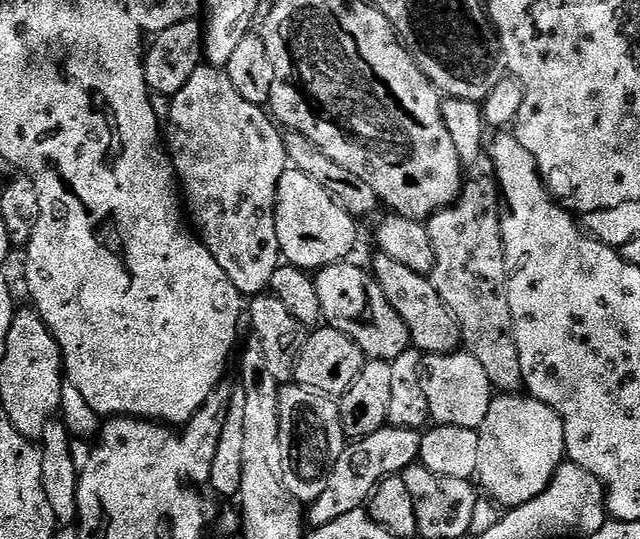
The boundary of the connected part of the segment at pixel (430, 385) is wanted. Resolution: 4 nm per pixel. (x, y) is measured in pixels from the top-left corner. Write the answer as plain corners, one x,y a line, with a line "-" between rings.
465,350
446,352
443,356
427,355
424,360
424,383
430,418
435,425
447,424
477,430
484,418
488,418
490,404
496,395
496,390
488,382
484,366
480,366
474,355

